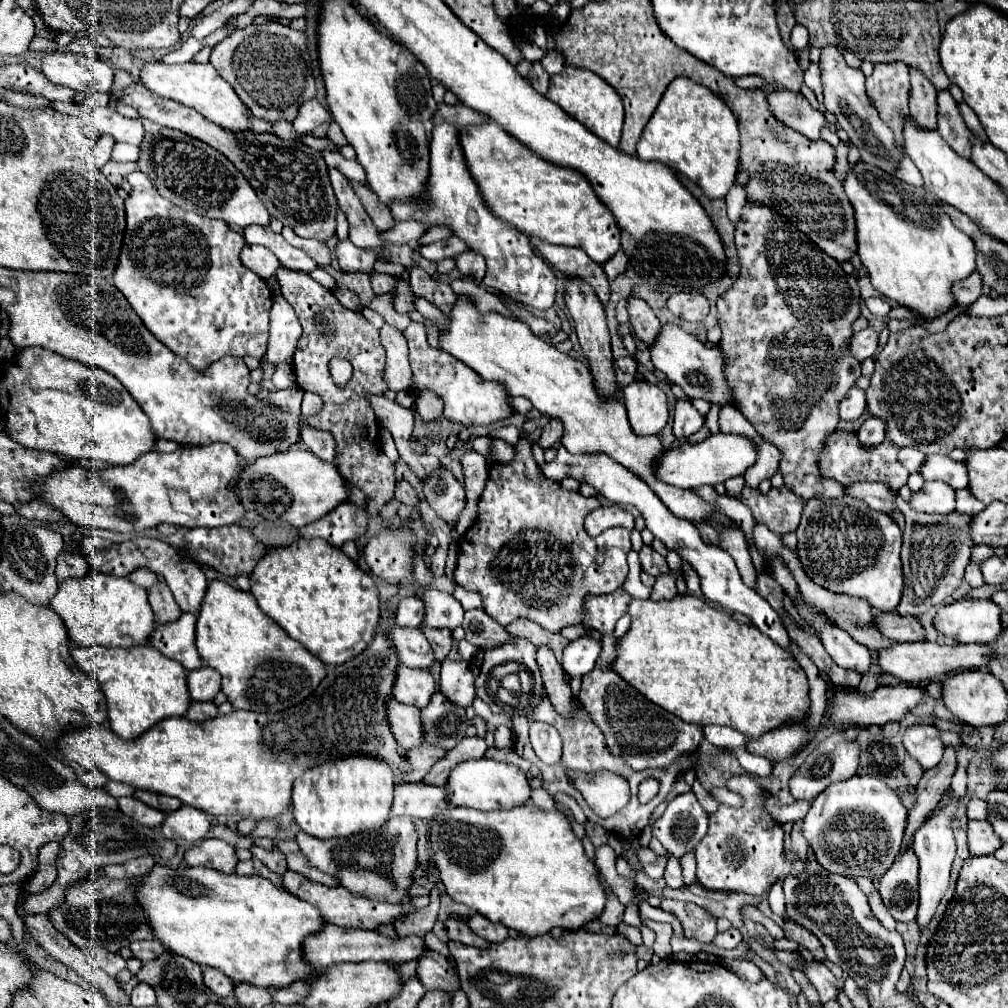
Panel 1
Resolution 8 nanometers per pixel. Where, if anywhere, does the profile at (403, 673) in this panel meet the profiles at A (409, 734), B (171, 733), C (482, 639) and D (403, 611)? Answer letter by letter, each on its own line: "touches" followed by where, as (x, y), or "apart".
A: touches (405, 703)
B: touches (393, 680)
C: apart
D: apart

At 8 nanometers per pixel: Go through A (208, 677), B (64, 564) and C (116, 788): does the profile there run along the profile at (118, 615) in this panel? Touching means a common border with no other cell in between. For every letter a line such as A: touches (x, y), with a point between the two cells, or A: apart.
A: apart
B: touches (72, 577)
C: apart

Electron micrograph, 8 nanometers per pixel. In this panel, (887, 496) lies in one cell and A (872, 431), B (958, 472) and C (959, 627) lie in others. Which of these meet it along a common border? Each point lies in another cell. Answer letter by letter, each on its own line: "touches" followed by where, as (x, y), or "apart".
A: apart
B: apart
C: apart

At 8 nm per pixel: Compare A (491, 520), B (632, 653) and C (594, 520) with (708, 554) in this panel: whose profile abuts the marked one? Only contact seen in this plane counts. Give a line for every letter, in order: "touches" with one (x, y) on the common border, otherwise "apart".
A: touches (548, 477)
B: touches (769, 636)
C: touches (619, 504)

